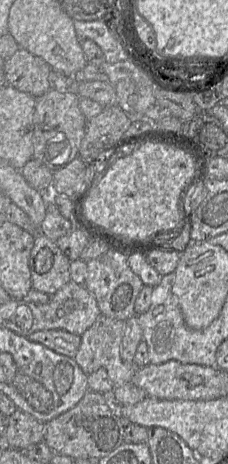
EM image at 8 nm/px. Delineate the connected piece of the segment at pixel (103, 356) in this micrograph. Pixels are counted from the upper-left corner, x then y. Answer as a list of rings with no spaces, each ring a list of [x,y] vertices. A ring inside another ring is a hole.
[[[101,314],[81,335],[81,343],[74,356],[74,360],[87,375],[99,368],[104,368],[113,383],[112,392],[115,398],[123,406],[132,406],[144,400],[147,394],[143,389],[132,383],[132,377],[136,371],[134,364],[132,362],[126,362],[121,358],[124,322]]]

